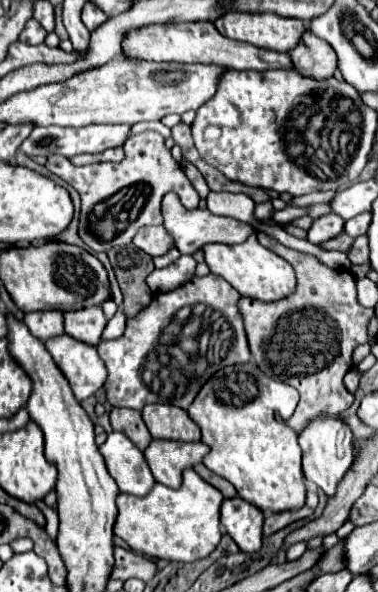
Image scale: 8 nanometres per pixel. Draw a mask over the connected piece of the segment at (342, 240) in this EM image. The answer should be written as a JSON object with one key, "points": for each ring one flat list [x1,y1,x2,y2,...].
{"points":[[342,233,342,235,338,235,338,237,330,239,330,241,326,241,326,243,322,245,322,247,324,247,324,249,336,249,336,251,342,251,342,253,348,253,348,251,352,249,352,245,354,245,354,239,352,239,350,235]]}

